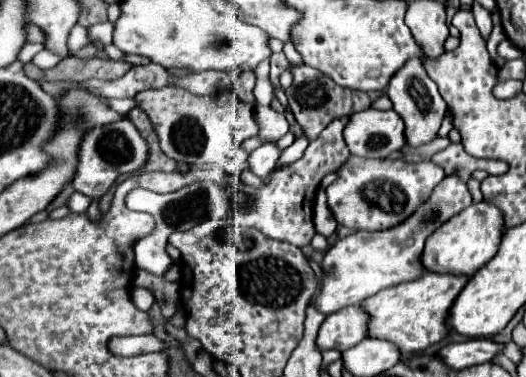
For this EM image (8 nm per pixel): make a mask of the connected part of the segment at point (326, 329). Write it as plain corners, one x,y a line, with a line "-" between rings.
345,307
345,311
337,311
337,315
329,315
317,335
317,347
323,349
339,349
345,351
355,347
359,341
367,337
369,331
369,315
367,311
357,307

